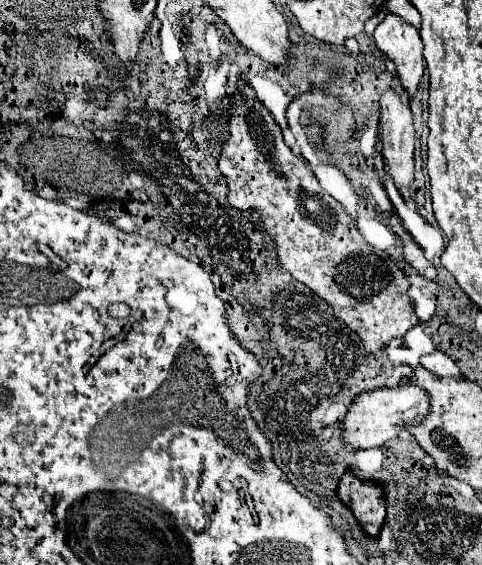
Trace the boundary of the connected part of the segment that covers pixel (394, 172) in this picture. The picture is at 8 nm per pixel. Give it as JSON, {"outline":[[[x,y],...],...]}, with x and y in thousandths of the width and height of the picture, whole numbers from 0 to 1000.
{"outline":[[[807,158],[790,172],[790,204],[807,204],[786,246],[790,274],[803,285],[803,306],[820,331],[853,331],[857,324],[857,267],[861,267],[861,232],[853,193],[832,182],[832,172]]]}

